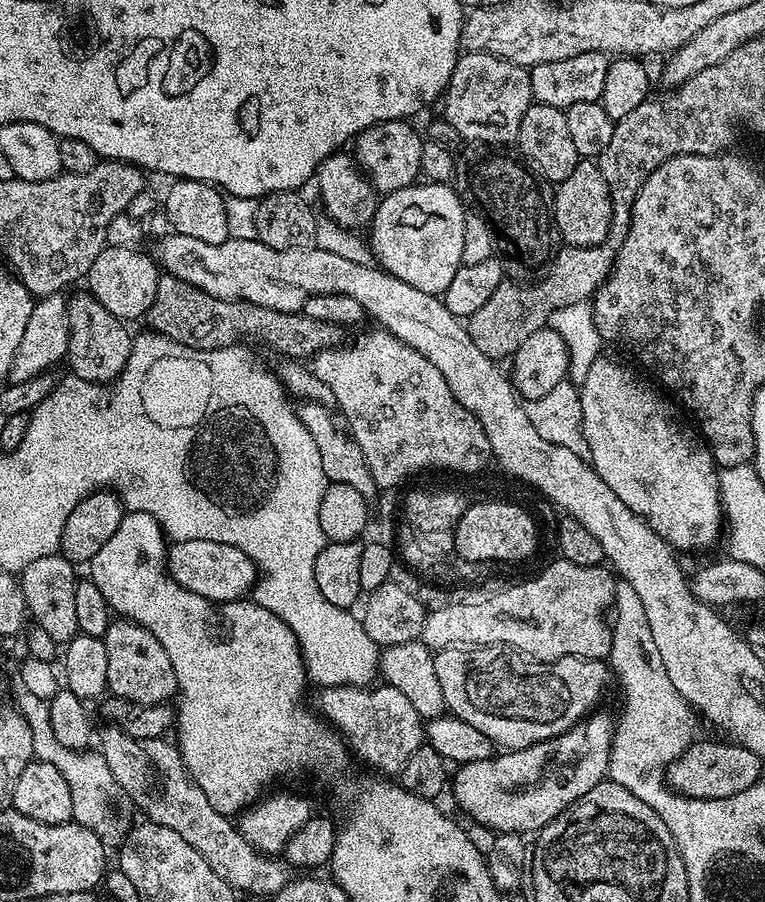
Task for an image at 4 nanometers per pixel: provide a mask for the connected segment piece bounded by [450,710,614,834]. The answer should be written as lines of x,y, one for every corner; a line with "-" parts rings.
593,711
583,722
549,740
525,748
501,751
490,760
459,765
450,780
450,796
452,792
457,806
474,823
481,824
484,828
493,828
493,833
539,833
555,816
562,814
574,801
582,798
586,790
594,790
594,786
598,786
601,780
607,777
612,753
614,720
600,711

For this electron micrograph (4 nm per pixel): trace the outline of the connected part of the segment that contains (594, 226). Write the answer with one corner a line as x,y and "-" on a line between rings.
581,159
574,170
561,180
552,194
553,227
567,247
592,248
605,240
612,225
612,199
599,165
591,159

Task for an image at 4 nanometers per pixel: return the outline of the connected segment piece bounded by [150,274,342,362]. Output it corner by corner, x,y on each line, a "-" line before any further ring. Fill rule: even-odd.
164,274
158,282
158,294
152,303
151,327
162,336
191,348
230,348
243,336
265,340
270,347
292,362
308,362
327,348
339,348
341,325
318,322
303,311
283,312
264,306
254,306
245,300
219,300
178,278

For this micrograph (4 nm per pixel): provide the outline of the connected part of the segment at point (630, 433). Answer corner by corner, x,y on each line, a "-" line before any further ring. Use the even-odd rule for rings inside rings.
597,358
586,373
586,378
580,383
580,405
582,406
582,426
580,427
582,433
583,443
588,443
587,459
593,470
596,471
610,486
623,502
628,505
634,514
638,515
653,528
654,531
667,543
671,544
673,549
681,550
680,548
708,548
716,539
721,539
722,536
722,480
716,477
718,473
718,465
712,459
711,452
698,439
695,431
687,432
686,429
680,425
678,417
672,413
672,408
655,392
652,388
647,388
630,369
624,364
619,364
616,360
604,360
605,358

